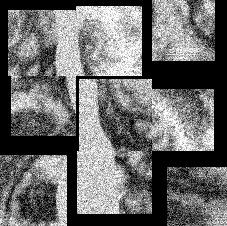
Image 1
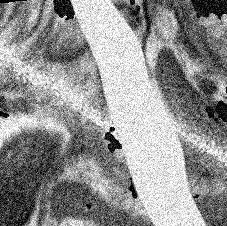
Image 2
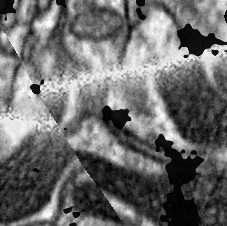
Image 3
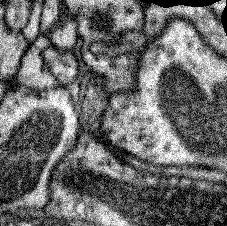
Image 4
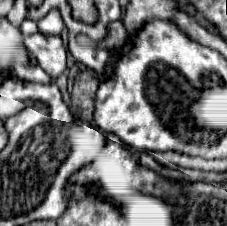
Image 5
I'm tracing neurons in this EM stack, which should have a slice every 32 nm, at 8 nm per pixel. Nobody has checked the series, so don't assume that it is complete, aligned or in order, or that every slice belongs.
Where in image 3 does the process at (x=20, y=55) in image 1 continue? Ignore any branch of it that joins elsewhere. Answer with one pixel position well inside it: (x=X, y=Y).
(x=27, y=8)

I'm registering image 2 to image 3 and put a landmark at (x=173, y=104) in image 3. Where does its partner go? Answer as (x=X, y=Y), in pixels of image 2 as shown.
(x=169, y=99)

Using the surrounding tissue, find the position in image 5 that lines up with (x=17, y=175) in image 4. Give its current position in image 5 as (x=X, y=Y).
(x=28, y=186)

